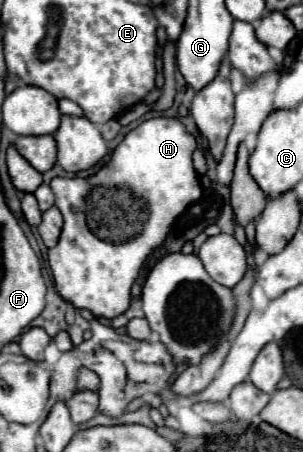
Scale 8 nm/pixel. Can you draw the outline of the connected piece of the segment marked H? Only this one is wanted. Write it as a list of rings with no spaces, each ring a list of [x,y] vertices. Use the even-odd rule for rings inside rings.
[[[153,117],[153,119],[143,121],[133,131],[129,131],[125,139],[117,145],[117,149],[111,153],[109,163],[101,169],[103,175],[107,175],[107,185],[103,183],[91,189],[89,181],[81,177],[71,177],[71,179],[55,177],[51,181],[51,189],[55,193],[55,205],[63,213],[65,225],[63,225],[59,243],[53,249],[49,249],[49,265],[55,277],[55,289],[65,301],[73,303],[77,309],[87,309],[95,317],[105,317],[105,319],[119,317],[129,309],[131,287],[139,275],[141,265],[145,263],[149,253],[165,241],[171,223],[203,193],[197,173],[193,169],[193,159],[191,159],[195,149],[197,149],[197,143],[193,135],[187,133],[185,125],[179,119]],[[87,193],[89,193],[89,215],[85,223]]]

